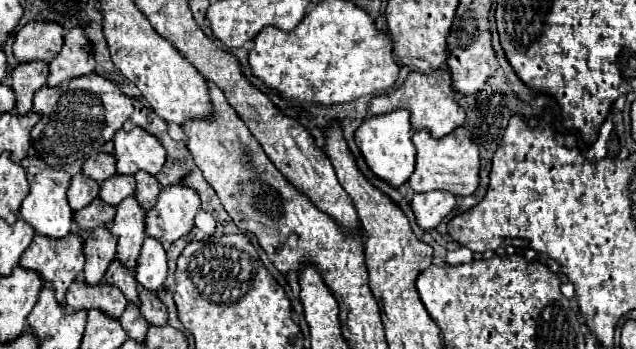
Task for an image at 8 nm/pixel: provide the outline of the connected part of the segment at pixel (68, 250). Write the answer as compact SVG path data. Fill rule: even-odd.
M71 232L67 240L43 240L35 236L21 256L21 266L35 270L43 282L51 284L57 302L63 304L67 288L83 270L81 236L77 232Z

